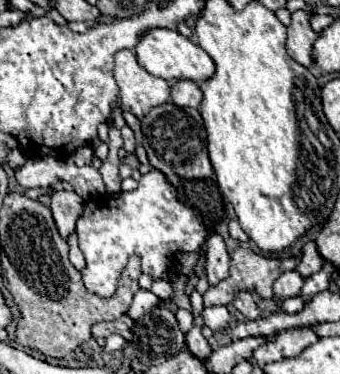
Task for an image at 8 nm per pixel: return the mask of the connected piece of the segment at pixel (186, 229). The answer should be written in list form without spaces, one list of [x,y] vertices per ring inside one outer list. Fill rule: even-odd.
[[[150,170],[148,174],[144,174],[138,182],[138,188],[132,192],[122,192],[120,198],[104,194],[104,196],[88,200],[80,220],[76,224],[76,232],[78,232],[78,246],[86,258],[86,268],[82,270],[82,280],[90,292],[104,296],[104,298],[114,294],[118,276],[132,254],[138,254],[142,258],[146,274],[150,274],[152,278],[162,278],[162,274],[166,272],[166,268],[170,266],[170,262],[174,260],[174,256],[178,252],[194,252],[206,242],[204,224],[186,204],[178,202],[174,188],[166,182],[166,176],[158,170]]]

